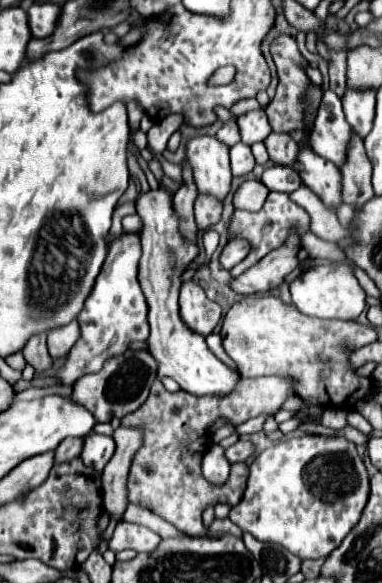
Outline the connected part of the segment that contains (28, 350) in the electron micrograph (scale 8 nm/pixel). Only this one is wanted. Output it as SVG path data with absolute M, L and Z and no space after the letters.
M41 332L41 334L31 336L31 340L23 348L23 356L25 356L27 364L31 364L37 372L49 370L51 368L51 356L47 352L47 334Z

